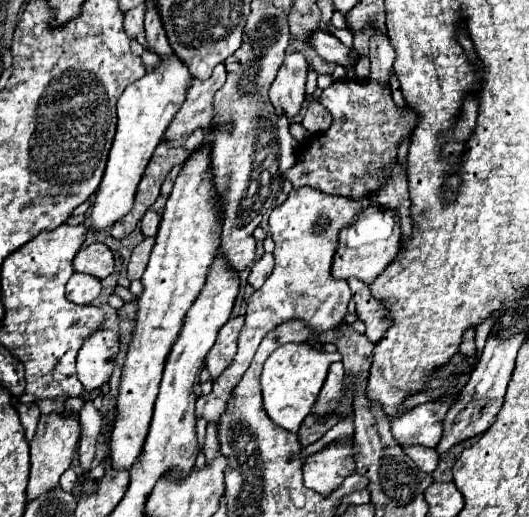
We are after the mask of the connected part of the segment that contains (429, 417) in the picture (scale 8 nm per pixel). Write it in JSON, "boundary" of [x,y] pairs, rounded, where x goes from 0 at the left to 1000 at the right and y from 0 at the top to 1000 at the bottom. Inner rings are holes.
{"boundary":[[[805,778],[767,793],[760,805],[741,809],[737,832],[756,863],[824,863],[836,847],[836,816],[847,797],[847,781]]]}

